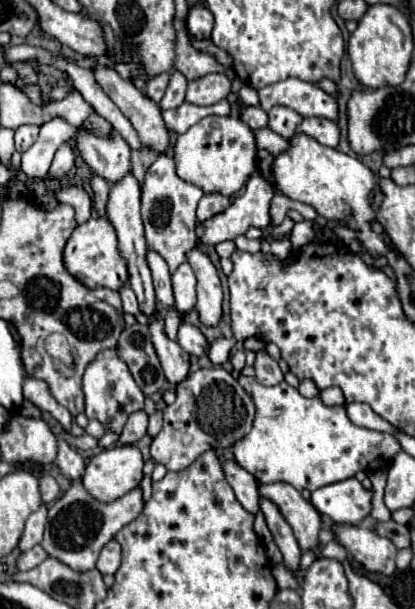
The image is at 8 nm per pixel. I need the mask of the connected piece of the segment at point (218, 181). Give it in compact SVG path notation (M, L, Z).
M209 115L189 127L177 137L173 145L173 161L177 167L177 177L197 185L205 193L221 193L225 197L237 193L257 167L257 149L253 143L253 131L239 115Z

